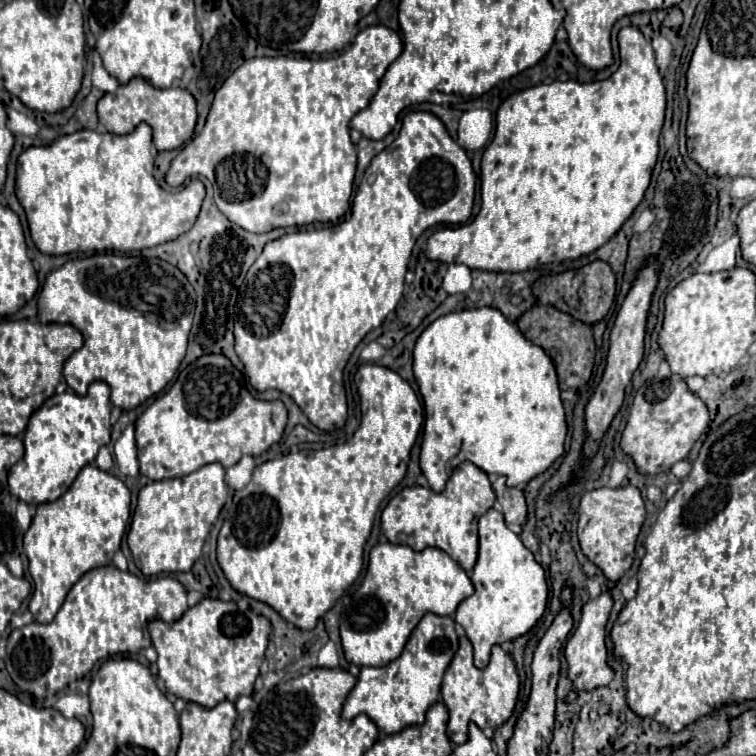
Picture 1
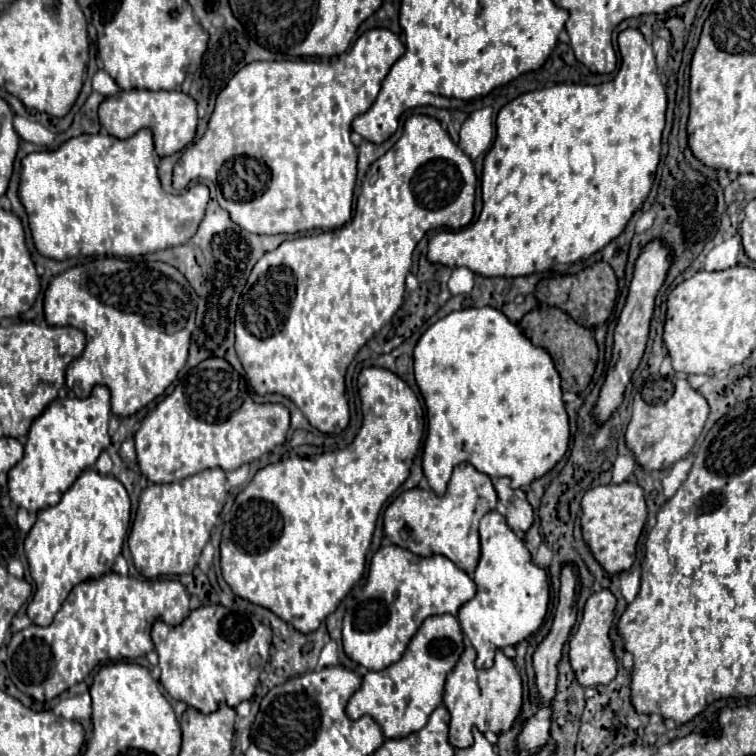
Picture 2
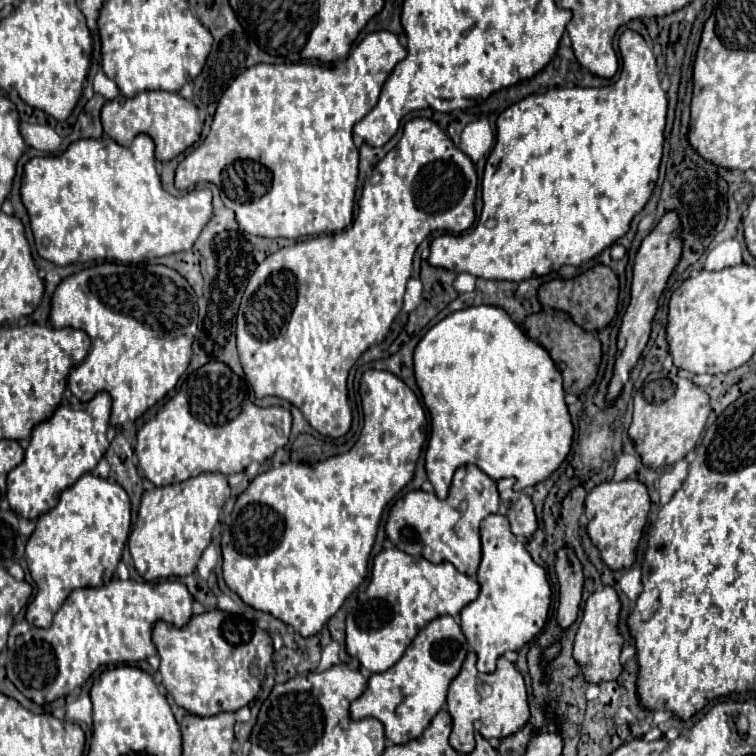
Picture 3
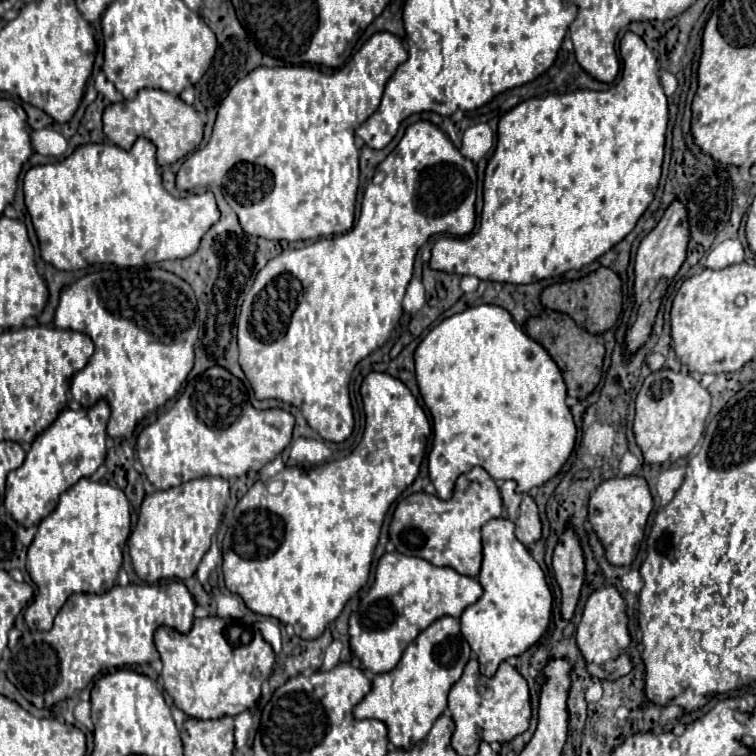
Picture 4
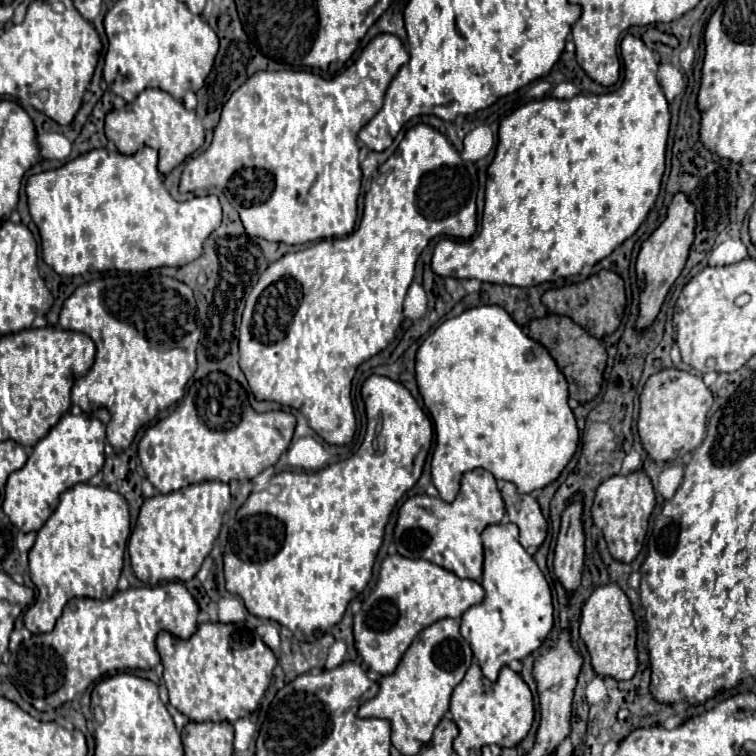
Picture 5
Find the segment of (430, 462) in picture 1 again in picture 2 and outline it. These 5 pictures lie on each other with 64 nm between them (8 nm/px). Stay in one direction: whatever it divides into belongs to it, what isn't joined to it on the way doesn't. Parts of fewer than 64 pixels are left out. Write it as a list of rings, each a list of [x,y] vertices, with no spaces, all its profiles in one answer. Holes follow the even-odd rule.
[[[464,308],[450,312],[434,322],[414,348],[414,374],[426,404],[428,434],[424,440],[422,468],[430,488],[442,496],[454,466],[462,462],[474,464],[480,472],[492,476],[508,476],[512,488],[522,488],[542,478],[566,454],[570,440],[568,414],[562,400],[560,376],[550,354],[534,346],[500,310]]]

